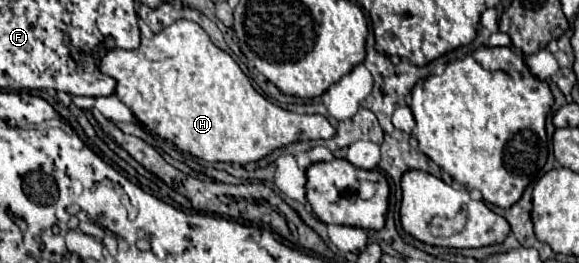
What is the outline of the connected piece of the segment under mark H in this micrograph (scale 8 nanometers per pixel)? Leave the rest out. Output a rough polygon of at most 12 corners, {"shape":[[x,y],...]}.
{"shape":[[190,20],[100,72],[152,134],[248,164],[334,136],[282,110]]}

